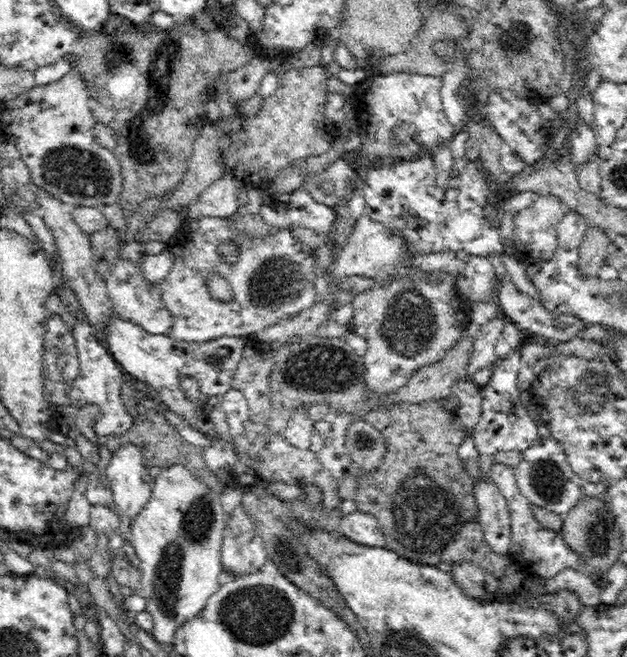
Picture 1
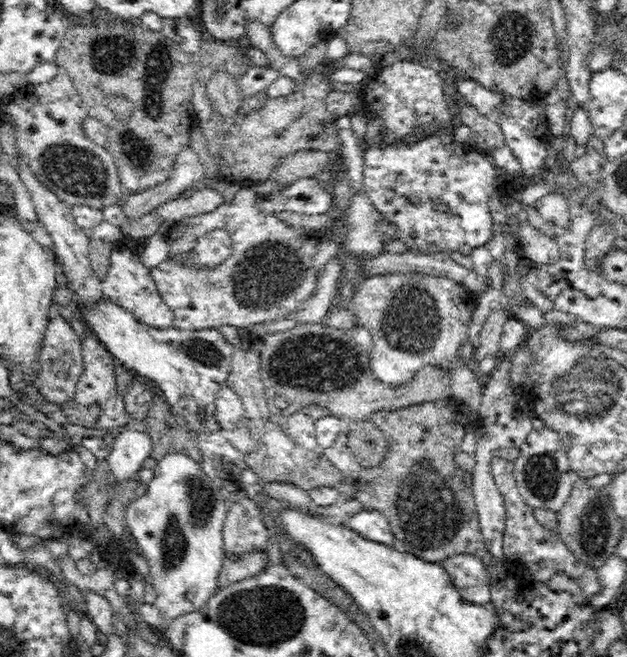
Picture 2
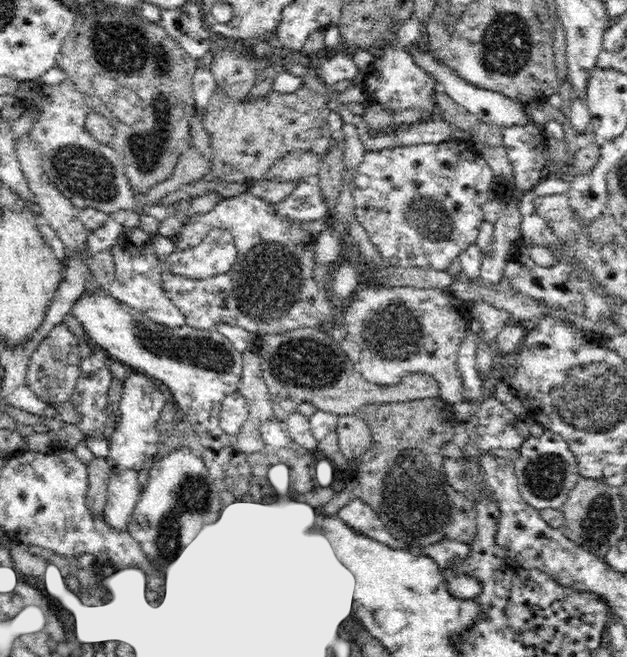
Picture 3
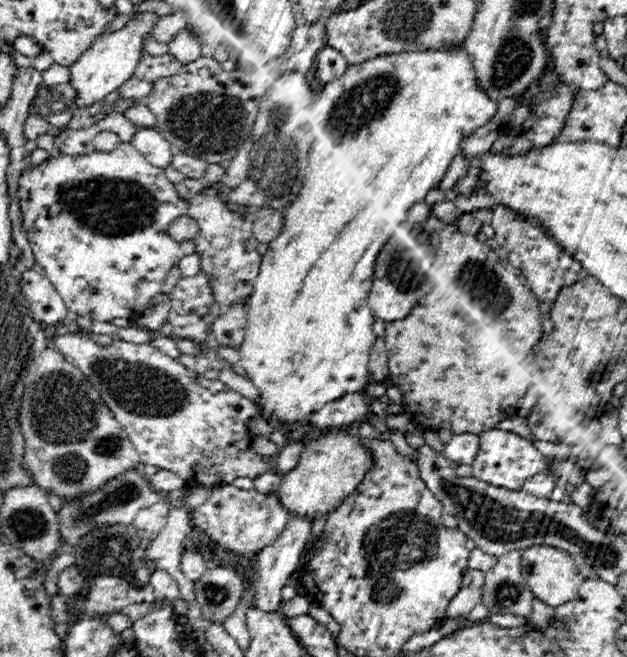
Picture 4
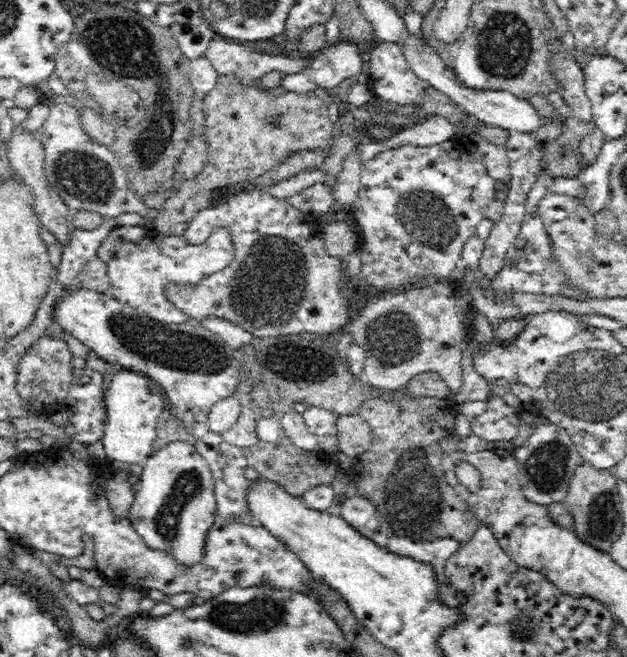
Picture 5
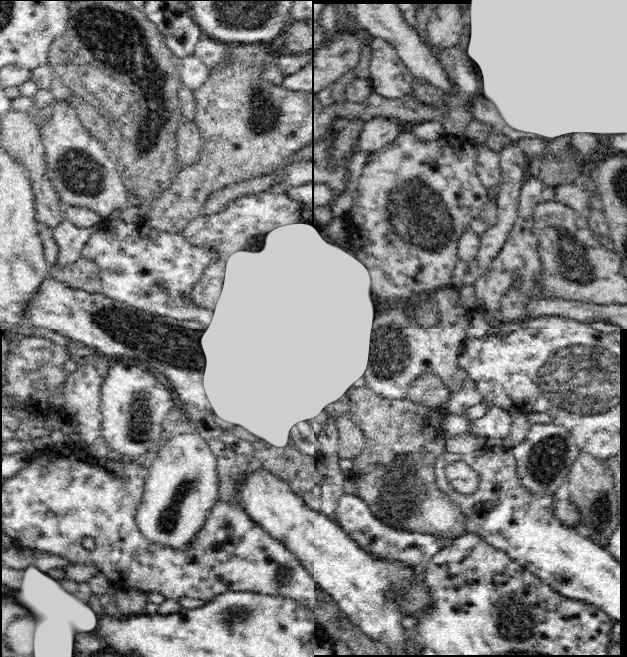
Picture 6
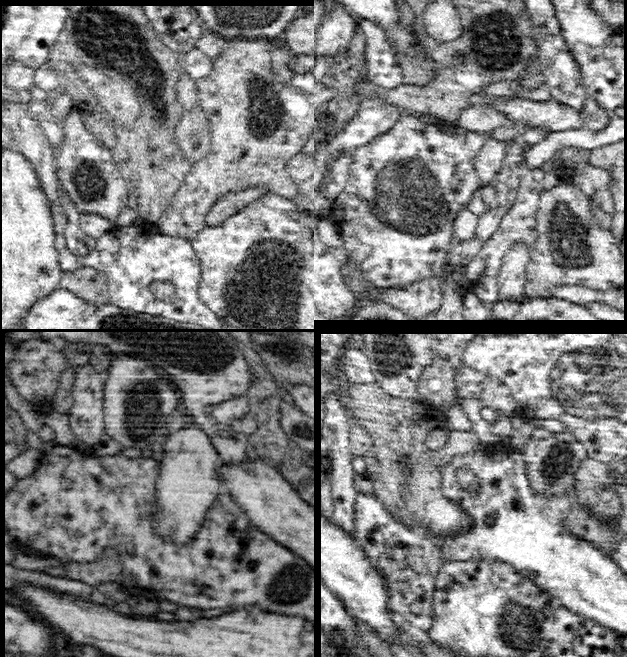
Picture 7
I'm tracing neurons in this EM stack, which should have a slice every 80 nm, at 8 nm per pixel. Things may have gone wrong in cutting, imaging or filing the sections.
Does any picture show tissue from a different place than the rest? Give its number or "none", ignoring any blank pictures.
4

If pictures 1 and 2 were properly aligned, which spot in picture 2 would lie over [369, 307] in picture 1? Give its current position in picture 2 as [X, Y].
[372, 294]

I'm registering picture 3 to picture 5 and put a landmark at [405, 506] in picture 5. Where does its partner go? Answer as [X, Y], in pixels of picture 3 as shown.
[402, 504]

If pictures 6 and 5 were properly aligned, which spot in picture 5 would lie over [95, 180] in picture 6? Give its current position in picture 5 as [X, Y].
[101, 182]

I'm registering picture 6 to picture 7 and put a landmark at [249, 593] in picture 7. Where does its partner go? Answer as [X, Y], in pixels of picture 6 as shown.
[238, 583]

